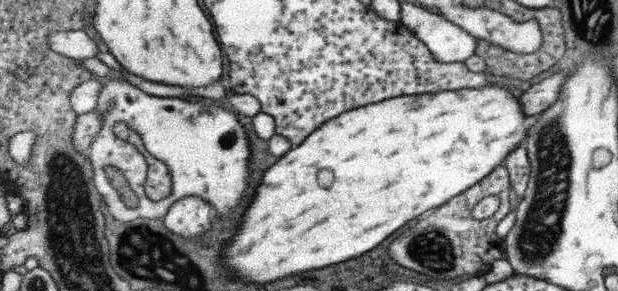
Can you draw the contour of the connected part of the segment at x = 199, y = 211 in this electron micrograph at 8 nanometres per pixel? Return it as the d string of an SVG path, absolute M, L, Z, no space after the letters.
M199 196L182 198L170 207L169 213L163 218L168 230L185 238L200 238L208 230L212 230L212 210L215 208Z

